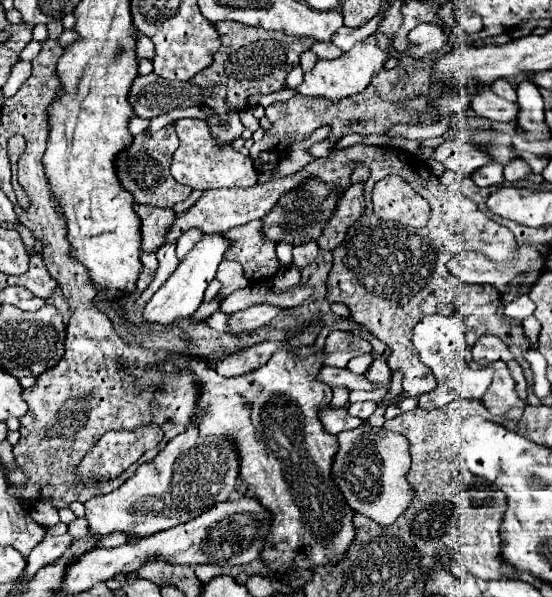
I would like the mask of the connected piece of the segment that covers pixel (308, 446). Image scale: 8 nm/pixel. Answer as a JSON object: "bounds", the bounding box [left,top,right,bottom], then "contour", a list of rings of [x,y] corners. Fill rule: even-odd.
{"bounds":[189,350,355,572],"contour":[[[279,350],[265,366],[237,378],[223,378],[199,360],[189,362],[189,368],[197,374],[197,380],[203,388],[199,408],[209,406],[199,426],[201,436],[229,436],[235,440],[235,448],[239,450],[241,460],[241,480],[253,486],[253,496],[273,512],[271,536],[267,538],[261,552],[263,562],[273,568],[273,572],[283,572],[283,568],[289,566],[311,568],[339,560],[355,536],[351,522],[353,510],[347,506],[337,484],[331,480],[331,462],[339,448],[337,436],[323,432],[323,424],[317,418],[317,412],[331,402],[331,388],[317,380],[323,358],[323,354],[315,354],[301,360],[289,350]]]}

